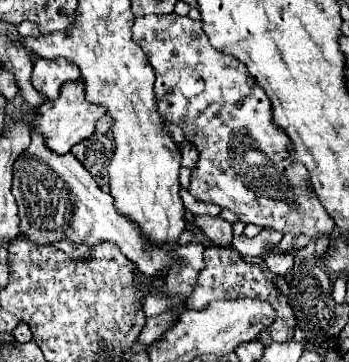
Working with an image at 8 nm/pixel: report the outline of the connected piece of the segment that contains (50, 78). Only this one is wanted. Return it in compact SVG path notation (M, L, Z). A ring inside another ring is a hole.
M34 56L34 70L32 70L32 86L46 96L46 100L56 100L60 86L64 82L78 82L80 72L76 64L70 64L68 60L44 60Z

